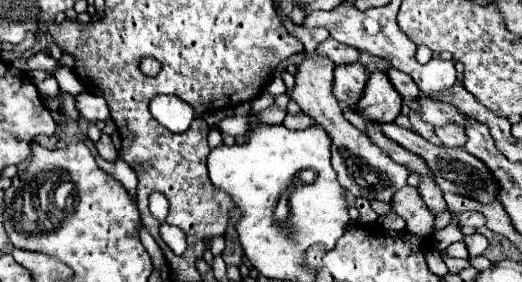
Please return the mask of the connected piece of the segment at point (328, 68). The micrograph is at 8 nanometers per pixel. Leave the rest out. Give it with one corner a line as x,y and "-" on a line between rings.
314,52
308,54
308,58
298,66
296,72
296,86
288,92
292,100
308,114
312,116
320,126
324,126
326,134
332,138
332,166
338,174
340,184
352,192
354,196
366,198
366,200
378,200
378,202
390,202
394,192
402,186
406,186
406,178
410,172
392,162
364,132
354,128
342,114
342,108
338,106
338,100
332,94
334,84
334,66
330,60
318,58

